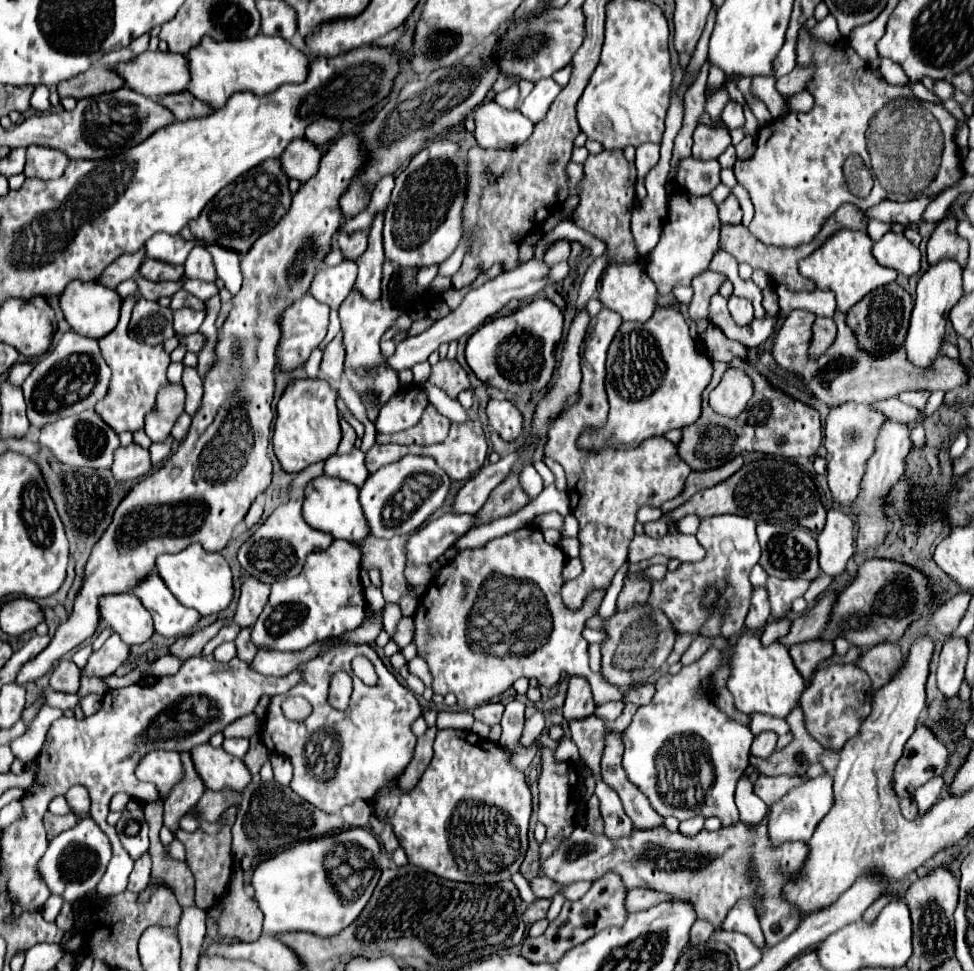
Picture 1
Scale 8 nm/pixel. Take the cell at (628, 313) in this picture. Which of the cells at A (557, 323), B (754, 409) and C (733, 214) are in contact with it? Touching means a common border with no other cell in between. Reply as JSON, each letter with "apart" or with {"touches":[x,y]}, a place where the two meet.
{"A":"apart","B":"apart","C":"apart"}

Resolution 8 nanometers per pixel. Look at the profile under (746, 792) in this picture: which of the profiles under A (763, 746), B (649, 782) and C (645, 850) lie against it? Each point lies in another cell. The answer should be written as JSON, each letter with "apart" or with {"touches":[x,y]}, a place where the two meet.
{"A":"apart","B":{"touches":[734,798]},"C":{"touches":[752,824]}}

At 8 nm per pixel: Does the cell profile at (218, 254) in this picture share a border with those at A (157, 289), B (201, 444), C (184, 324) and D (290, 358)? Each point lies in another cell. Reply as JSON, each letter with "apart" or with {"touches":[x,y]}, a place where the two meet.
{"A":"apart","B":{"touches":[241,275]},"C":"apart","D":"apart"}

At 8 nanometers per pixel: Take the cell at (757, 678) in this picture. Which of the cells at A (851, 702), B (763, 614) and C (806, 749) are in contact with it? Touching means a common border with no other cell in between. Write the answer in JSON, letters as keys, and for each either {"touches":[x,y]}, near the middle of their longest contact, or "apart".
{"A":{"touches":[802,693]},"B":{"touches":[753,632]},"C":{"touches":[791,710]}}

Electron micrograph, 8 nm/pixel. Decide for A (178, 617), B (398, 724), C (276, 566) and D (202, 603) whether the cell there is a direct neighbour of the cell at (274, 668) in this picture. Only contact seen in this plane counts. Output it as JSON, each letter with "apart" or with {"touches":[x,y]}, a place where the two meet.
{"A":"apart","B":{"touches":[310,657]},"C":"apart","D":"apart"}

